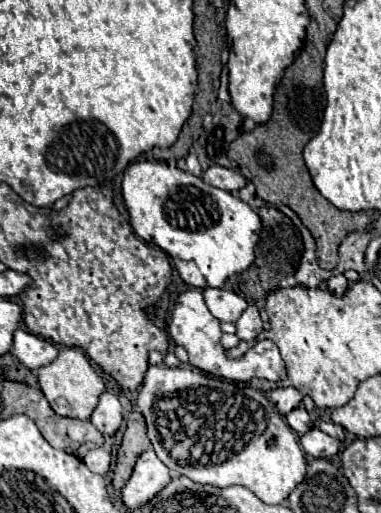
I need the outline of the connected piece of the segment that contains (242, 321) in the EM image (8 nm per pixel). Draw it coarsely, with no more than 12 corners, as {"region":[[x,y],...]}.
{"region":[[249,306],[237,320],[239,340],[253,340],[263,332],[257,306]]}

